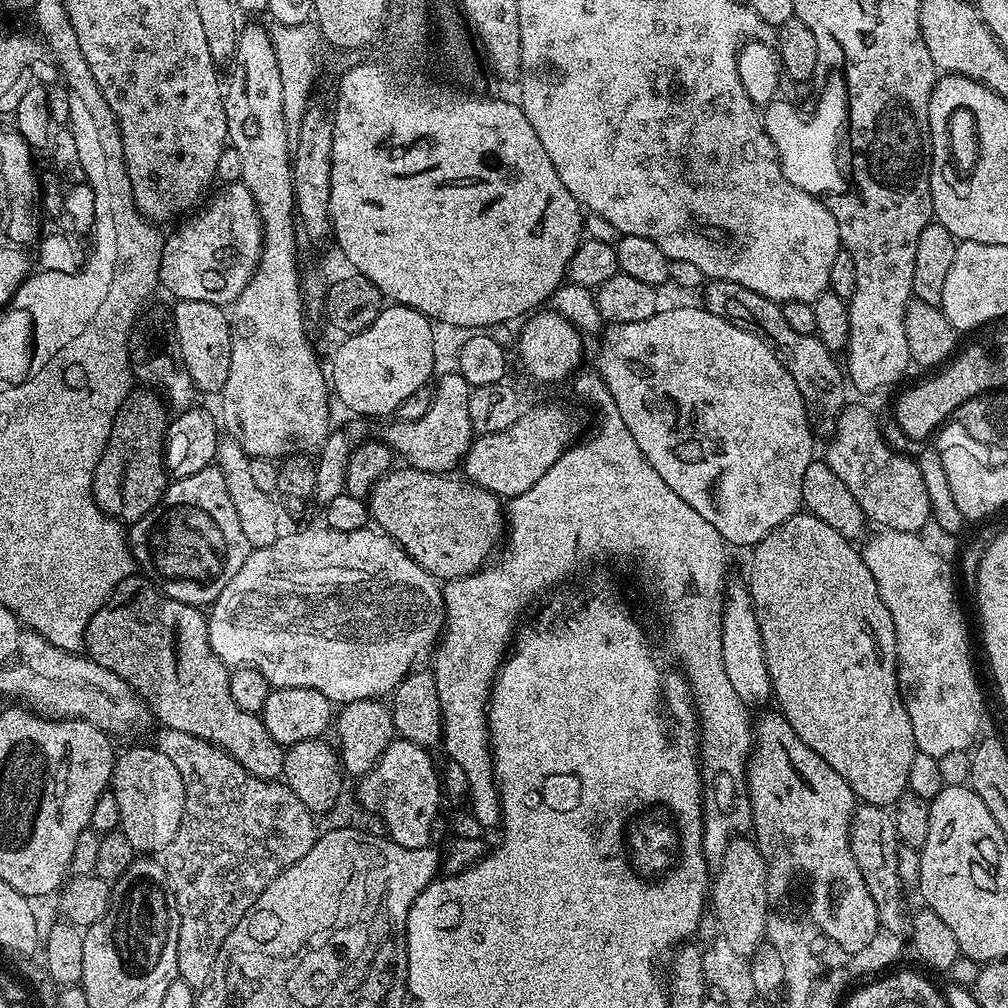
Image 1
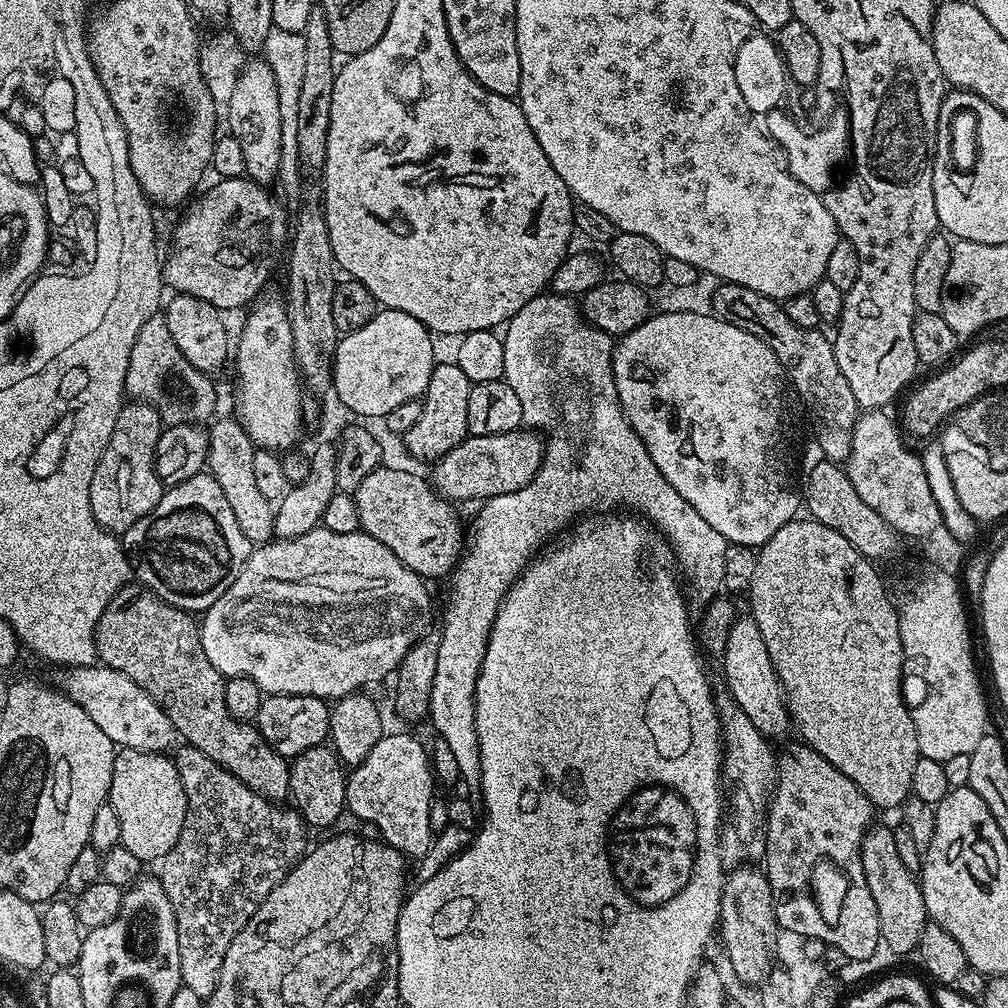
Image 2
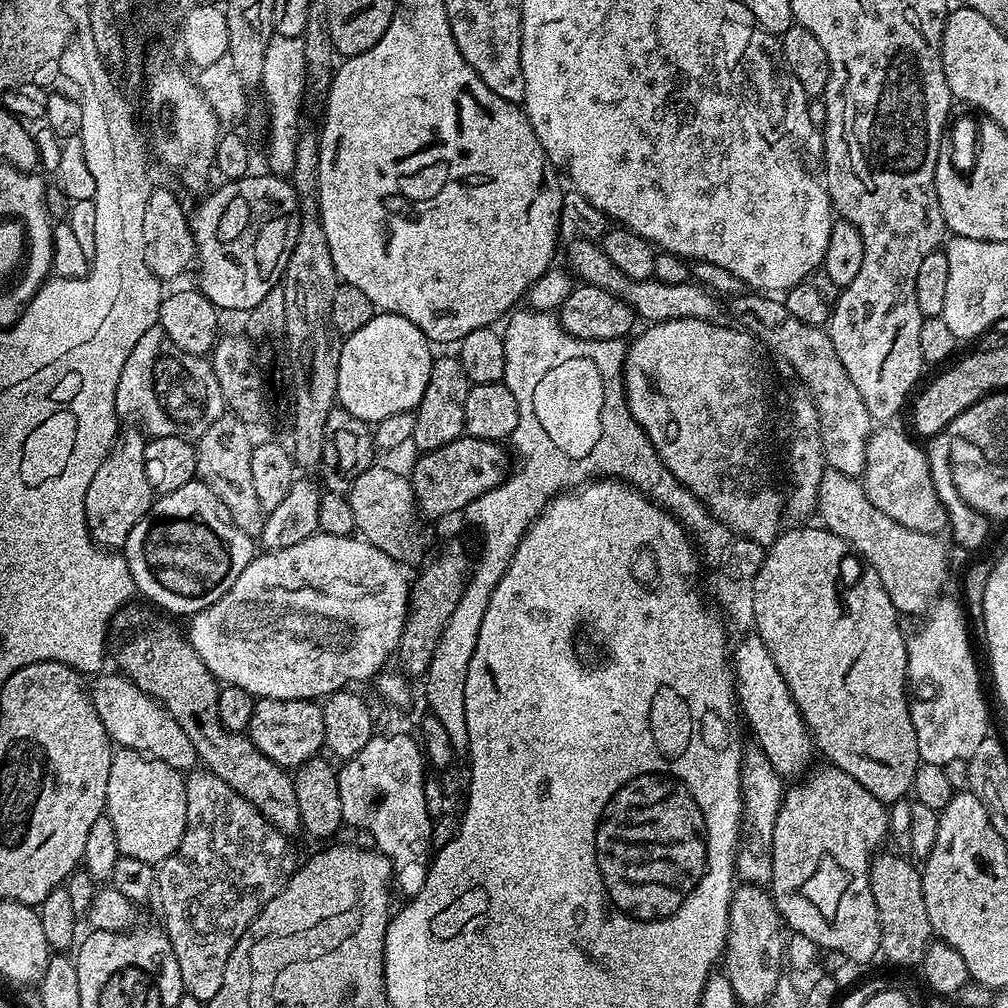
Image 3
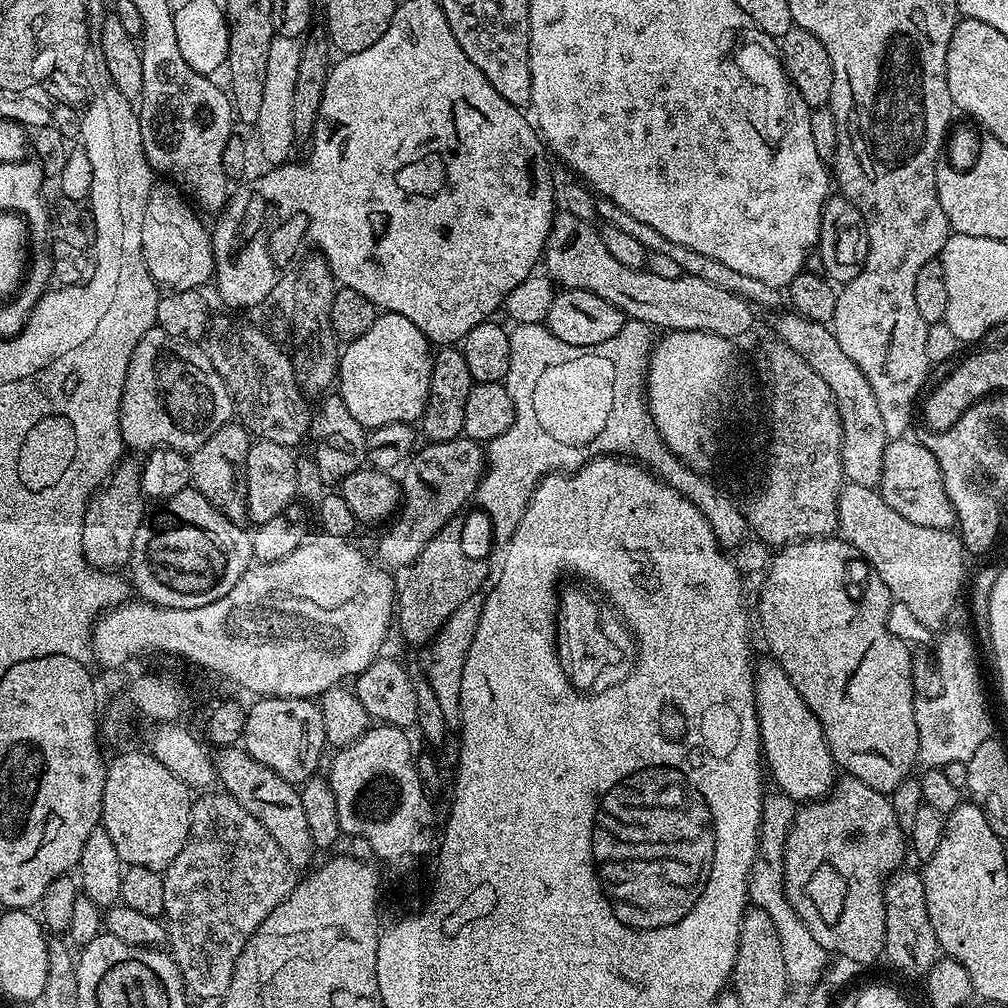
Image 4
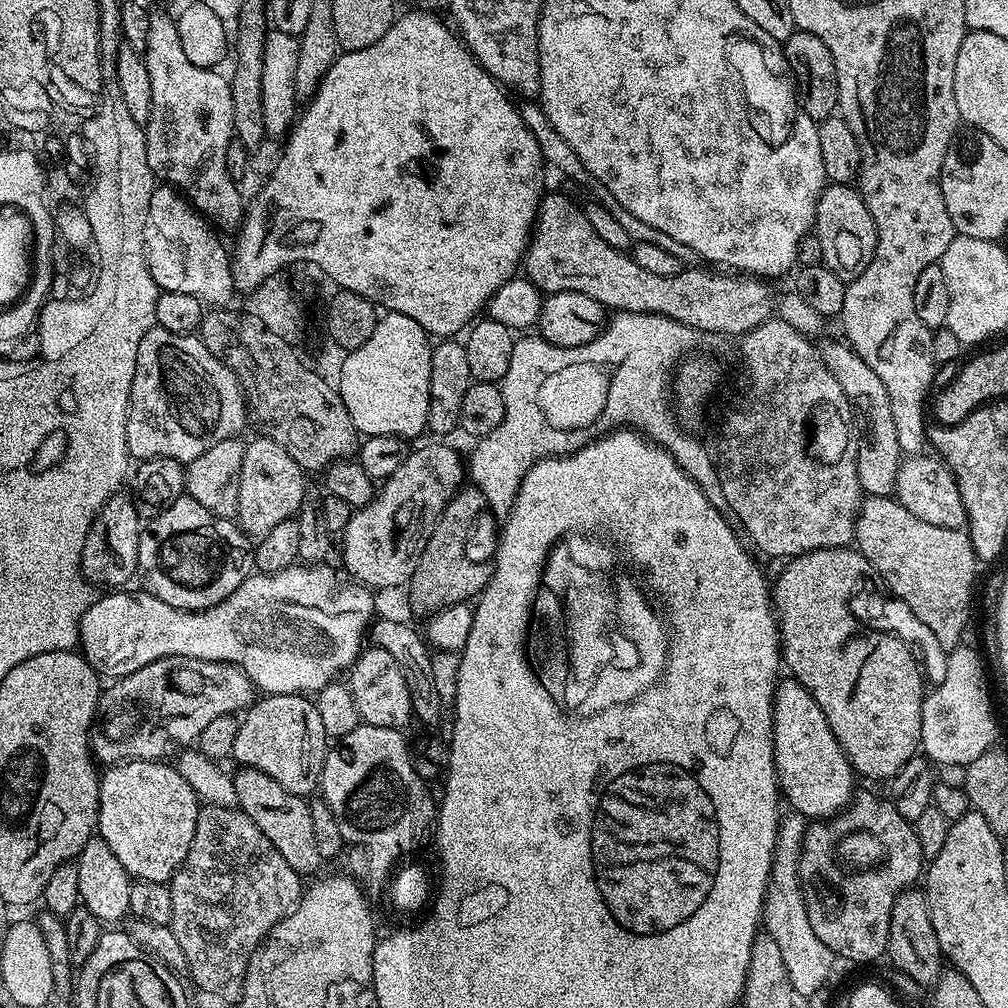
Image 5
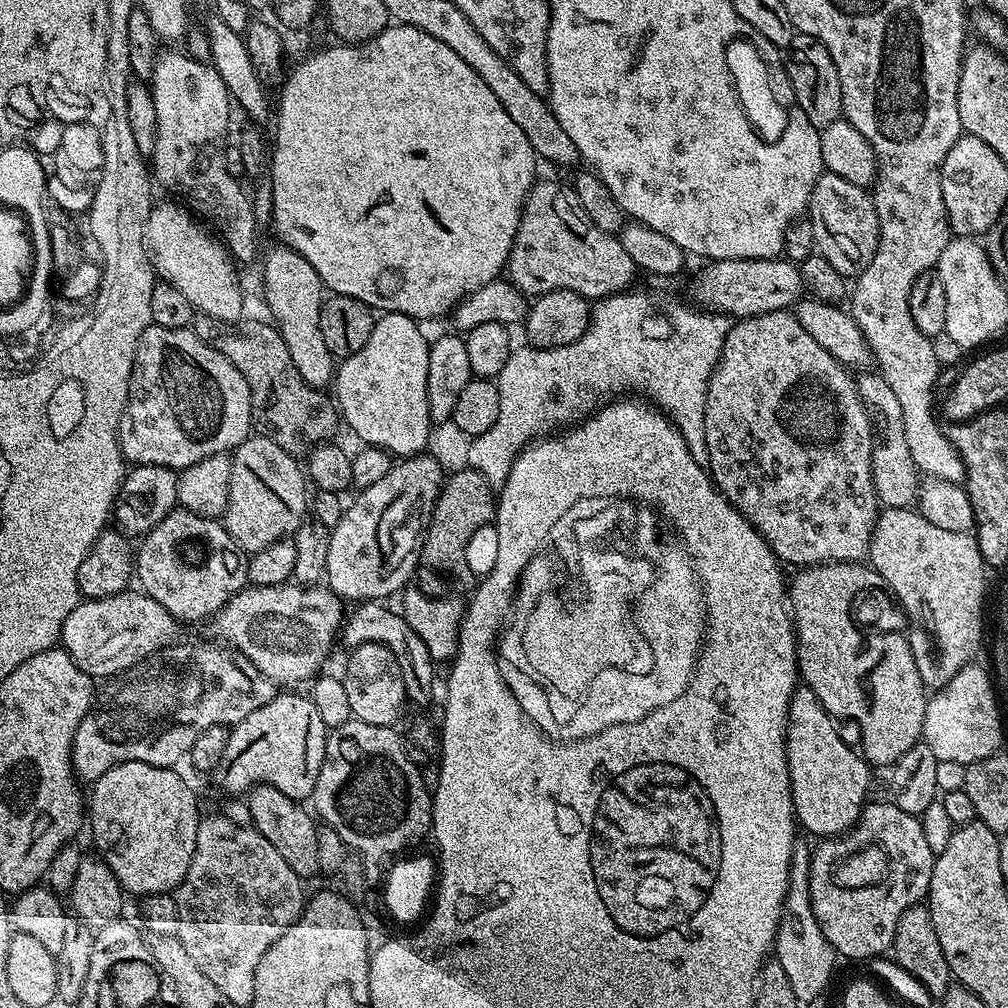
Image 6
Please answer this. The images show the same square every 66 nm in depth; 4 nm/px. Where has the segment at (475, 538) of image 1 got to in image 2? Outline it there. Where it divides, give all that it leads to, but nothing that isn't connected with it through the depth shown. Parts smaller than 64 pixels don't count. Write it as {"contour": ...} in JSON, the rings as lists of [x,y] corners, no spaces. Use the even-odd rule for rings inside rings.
{"contour":[[[378,467],[356,491],[358,518],[363,532],[378,538],[414,574],[421,578],[444,576],[455,569],[466,548],[466,532],[460,529],[460,520],[451,503],[436,493],[420,472],[390,470]]]}

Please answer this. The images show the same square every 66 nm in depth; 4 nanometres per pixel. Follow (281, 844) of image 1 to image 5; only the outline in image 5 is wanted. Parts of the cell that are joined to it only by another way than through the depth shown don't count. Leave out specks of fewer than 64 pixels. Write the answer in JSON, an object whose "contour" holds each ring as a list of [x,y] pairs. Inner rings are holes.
{"contour":[[[204,804],[198,814],[198,822],[194,826],[194,842],[190,842],[190,850],[182,862],[182,866],[174,873],[170,881],[174,914],[170,927],[174,930],[174,938],[182,946],[182,954],[186,954],[188,963],[187,975],[204,992],[217,996],[220,1000],[235,1002],[244,989],[244,971],[248,969],[248,959],[256,953],[264,942],[269,930],[288,915],[302,895],[302,878],[290,865],[286,858],[274,850],[274,842],[254,826],[254,822],[239,808]]]}

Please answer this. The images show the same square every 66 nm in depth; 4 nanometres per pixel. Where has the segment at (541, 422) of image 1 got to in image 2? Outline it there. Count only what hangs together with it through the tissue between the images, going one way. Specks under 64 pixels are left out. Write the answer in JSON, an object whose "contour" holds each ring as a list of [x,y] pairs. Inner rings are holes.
{"contour":[[[517,430],[506,434],[468,436],[454,450],[431,465],[430,483],[449,502],[483,502],[522,490],[534,478],[544,460],[544,440],[535,431]],[[537,436],[537,437],[536,437]]]}

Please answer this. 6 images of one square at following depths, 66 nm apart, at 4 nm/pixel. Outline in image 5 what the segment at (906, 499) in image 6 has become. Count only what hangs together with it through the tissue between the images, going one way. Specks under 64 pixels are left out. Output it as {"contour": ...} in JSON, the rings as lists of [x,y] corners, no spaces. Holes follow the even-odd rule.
{"contour":[[[832,340],[829,344],[820,344],[818,355],[824,361],[830,374],[838,380],[838,386],[847,394],[853,405],[864,411],[868,419],[868,436],[872,441],[859,449],[856,465],[858,466],[858,482],[861,493],[869,496],[892,496],[896,490],[896,470],[900,467],[902,453],[898,446],[898,434],[894,430],[892,417],[892,399],[886,394],[886,386],[882,386],[882,378],[858,358],[858,354],[847,343]]]}

